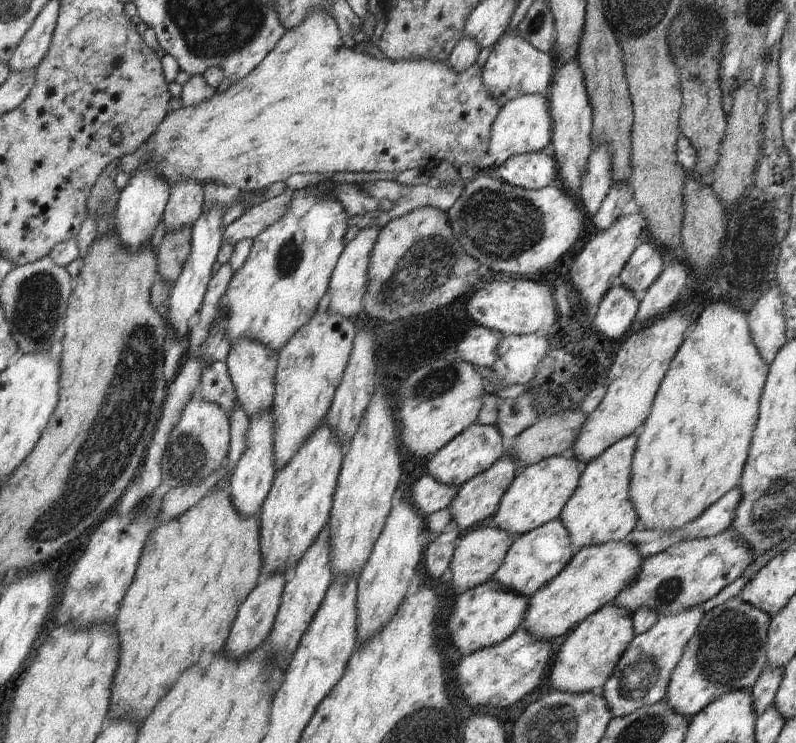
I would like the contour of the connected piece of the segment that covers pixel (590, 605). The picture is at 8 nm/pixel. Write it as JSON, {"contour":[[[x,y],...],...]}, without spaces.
{"contour":[[[610,541],[606,544],[581,548],[574,553],[572,560],[550,582],[546,583],[546,586],[539,588],[529,597],[529,605],[520,627],[537,639],[553,642],[554,638],[566,634],[570,628],[573,629],[578,623],[600,610],[604,605],[614,601],[616,595],[626,585],[637,579],[643,560],[642,555],[637,551],[637,547],[630,543]]]}

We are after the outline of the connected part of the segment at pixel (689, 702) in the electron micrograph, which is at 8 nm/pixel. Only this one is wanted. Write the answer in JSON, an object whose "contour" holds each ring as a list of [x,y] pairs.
{"contour":[[[739,596],[705,613],[696,634],[686,643],[667,686],[667,705],[691,718],[733,690],[750,690],[767,663],[767,632],[771,616]]]}

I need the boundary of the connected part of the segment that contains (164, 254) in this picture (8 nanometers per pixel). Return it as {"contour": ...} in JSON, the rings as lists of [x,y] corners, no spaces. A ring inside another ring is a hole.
{"contour":[[[192,225],[166,232],[157,254],[158,278],[173,288],[191,251]]]}

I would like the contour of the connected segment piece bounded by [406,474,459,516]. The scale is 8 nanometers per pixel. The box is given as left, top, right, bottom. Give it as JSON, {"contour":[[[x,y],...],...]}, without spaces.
{"contour":[[[423,475],[408,488],[408,498],[423,516],[446,509],[459,487],[442,484],[430,475]]]}

